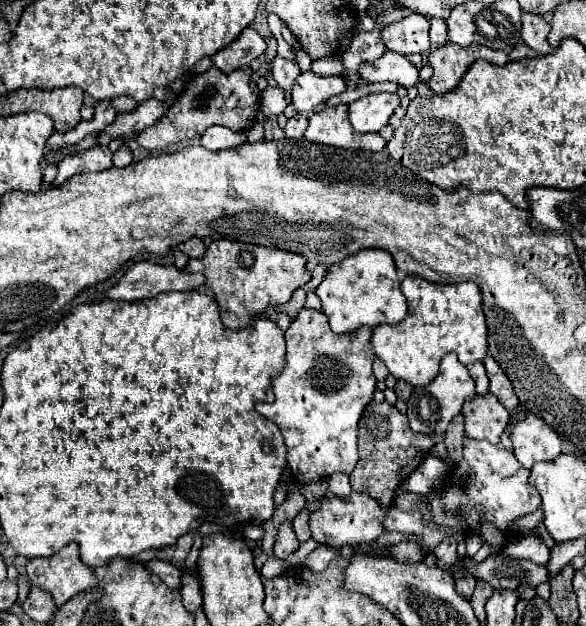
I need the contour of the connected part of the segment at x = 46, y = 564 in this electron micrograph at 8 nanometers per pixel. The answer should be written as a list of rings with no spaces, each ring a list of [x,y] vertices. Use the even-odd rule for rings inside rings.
[[[69,544],[51,558],[29,560],[27,576],[33,586],[47,590],[57,606],[71,600],[71,596],[97,586],[97,576],[81,562],[77,544]]]

